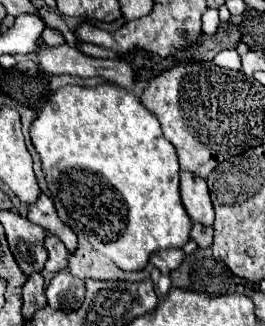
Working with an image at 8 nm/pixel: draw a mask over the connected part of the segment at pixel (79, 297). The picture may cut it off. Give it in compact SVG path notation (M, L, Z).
M61 270L51 278L45 294L51 308L77 310L85 300L85 282L69 274L69 270Z

